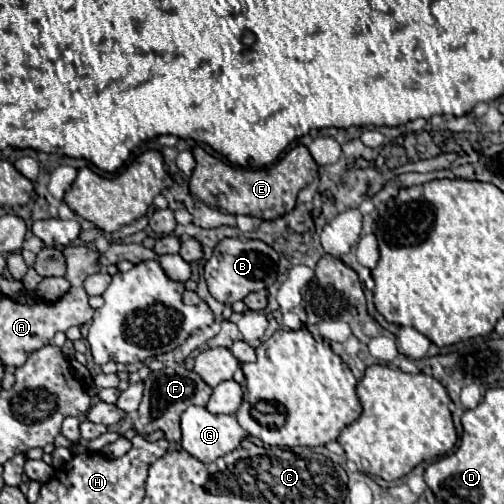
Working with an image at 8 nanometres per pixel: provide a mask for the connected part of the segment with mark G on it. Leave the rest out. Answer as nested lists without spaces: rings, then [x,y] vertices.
[[[190,405],[182,413],[180,425],[182,425],[182,447],[184,447],[184,451],[188,451],[192,457],[196,457],[202,463],[216,461],[218,457],[236,449],[248,437],[248,433],[238,425],[234,415],[214,415],[206,407],[198,407],[198,405]]]

